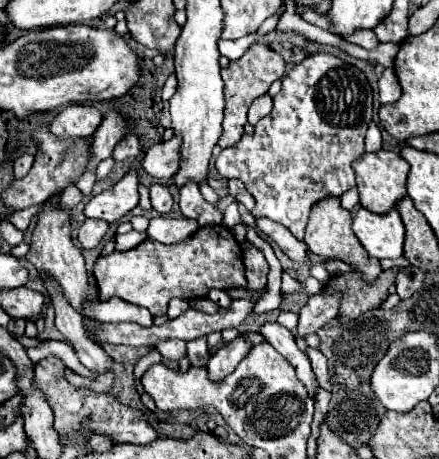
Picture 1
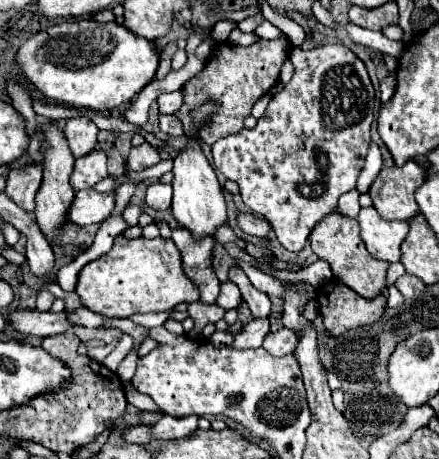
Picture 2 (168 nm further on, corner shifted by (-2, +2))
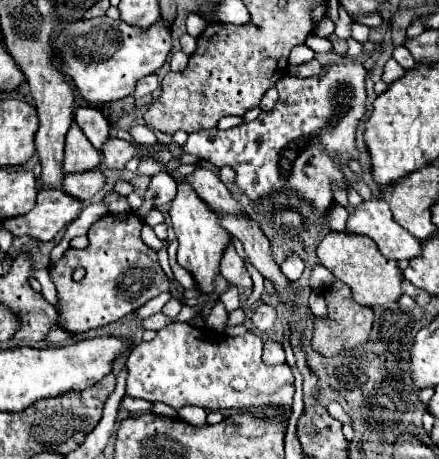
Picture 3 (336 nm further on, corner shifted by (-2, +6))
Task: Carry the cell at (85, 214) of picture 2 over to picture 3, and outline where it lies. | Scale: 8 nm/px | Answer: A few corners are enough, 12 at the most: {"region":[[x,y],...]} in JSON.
{"region":[[63,189],[37,195],[27,215],[3,223],[13,235],[51,241],[83,201]]}

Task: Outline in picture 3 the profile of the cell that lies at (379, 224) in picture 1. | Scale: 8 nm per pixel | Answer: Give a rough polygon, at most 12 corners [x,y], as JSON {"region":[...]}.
{"region":[[381,199],[349,213],[347,231],[371,237],[387,259],[411,259],[421,241]]}

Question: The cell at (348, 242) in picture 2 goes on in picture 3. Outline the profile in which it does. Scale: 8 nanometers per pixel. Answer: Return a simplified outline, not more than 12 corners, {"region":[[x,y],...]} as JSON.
{"region":[[327,231],[319,263],[359,305],[401,297],[401,271],[355,233]]}

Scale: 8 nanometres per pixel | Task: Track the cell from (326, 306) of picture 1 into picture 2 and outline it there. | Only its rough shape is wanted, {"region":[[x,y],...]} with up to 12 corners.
{"region":[[285,327],[269,333],[265,351],[275,357],[293,353],[297,333]]}

